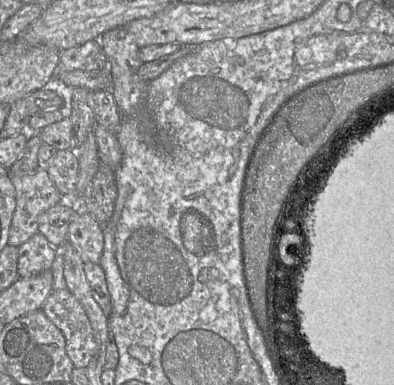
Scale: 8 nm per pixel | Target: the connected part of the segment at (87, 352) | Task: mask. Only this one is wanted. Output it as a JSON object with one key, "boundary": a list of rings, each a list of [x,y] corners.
{"boundary":[[[68,289],[52,290],[41,311],[64,335],[73,366],[85,369],[95,353],[96,342],[81,303]]]}

